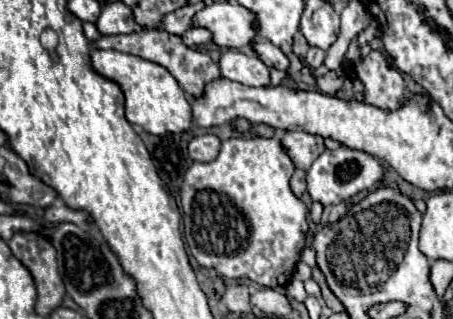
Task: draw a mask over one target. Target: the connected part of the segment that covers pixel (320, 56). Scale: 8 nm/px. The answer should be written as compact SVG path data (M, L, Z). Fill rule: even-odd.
M310 48L310 50L306 52L306 56L304 56L304 62L306 62L308 68L314 70L314 68L318 68L318 66L324 62L324 56L326 56L326 54L324 54L320 48Z

